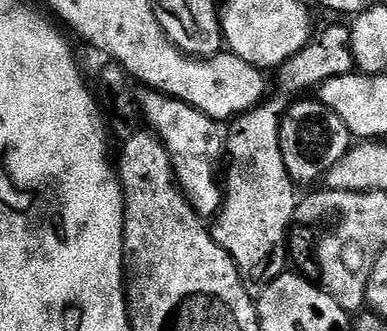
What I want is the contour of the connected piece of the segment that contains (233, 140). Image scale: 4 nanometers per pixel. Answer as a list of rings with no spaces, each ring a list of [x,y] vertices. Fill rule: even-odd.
[[[347,24],[345,25],[328,25],[324,30],[317,32],[309,41],[306,47],[302,47],[302,51],[298,51],[298,55],[294,55],[290,59],[286,59],[286,63],[282,63],[280,68],[275,70],[274,77],[276,77],[276,94],[269,96],[267,99],[260,102],[259,105],[255,105],[250,111],[246,111],[243,115],[235,118],[227,126],[226,129],[226,157],[227,160],[232,160],[228,165],[228,185],[223,186],[224,201],[220,204],[220,212],[216,214],[214,220],[210,225],[210,232],[213,239],[218,243],[218,247],[222,247],[232,256],[232,262],[238,267],[240,277],[243,279],[244,284],[249,287],[263,286],[265,283],[272,280],[274,277],[280,277],[286,272],[286,266],[284,265],[288,261],[288,233],[290,237],[290,230],[293,228],[292,216],[296,213],[296,207],[298,204],[298,186],[295,181],[292,180],[290,171],[286,171],[286,163],[284,162],[284,156],[282,155],[282,147],[280,146],[280,122],[285,113],[288,112],[288,106],[293,104],[301,96],[300,93],[303,89],[312,89],[312,91],[319,90],[322,83],[326,83],[326,79],[334,79],[338,75],[346,75],[353,72],[356,69],[356,60],[352,54],[352,31]]]

